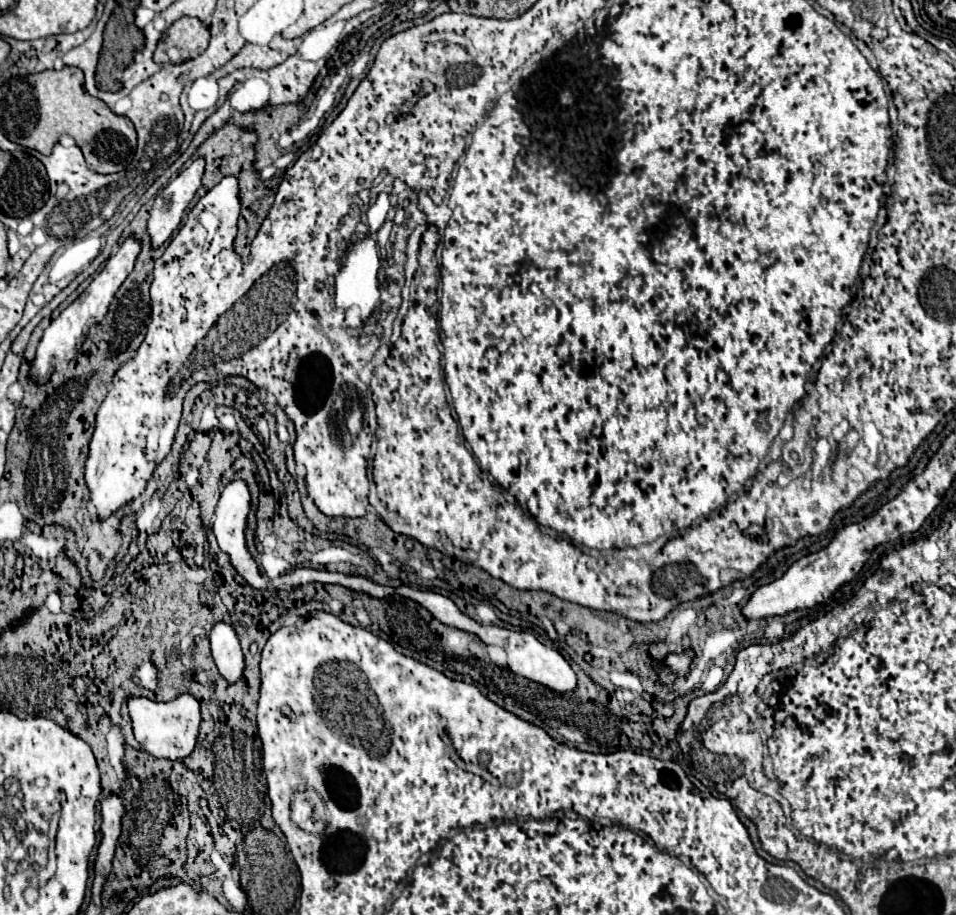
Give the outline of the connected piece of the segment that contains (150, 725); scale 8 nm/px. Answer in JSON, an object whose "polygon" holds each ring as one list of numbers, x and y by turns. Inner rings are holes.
{"polygon":[[183,693,177,699,163,705,137,705,137,697,129,697,127,709,133,723,135,739,139,741,141,749,147,751,149,755,175,761,175,759,187,757,193,751,197,741,199,721,201,721,199,701,193,695]]}

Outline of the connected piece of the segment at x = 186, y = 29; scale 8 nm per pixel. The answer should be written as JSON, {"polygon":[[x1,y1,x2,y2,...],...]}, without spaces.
{"polygon":[[181,17,177,19,161,37,153,59,157,63,169,63,167,49,183,49,189,57,201,55,209,45,209,29,197,17]]}

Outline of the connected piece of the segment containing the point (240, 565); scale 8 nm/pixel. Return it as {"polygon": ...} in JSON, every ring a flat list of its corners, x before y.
{"polygon":[[233,481,229,483,221,497,219,497,219,503,215,507,215,515,213,515,213,523,211,523,211,529,215,533,215,539,217,539,217,545,219,549,229,557,229,563,231,567,253,587,253,589,269,589,271,587,271,581,265,579,257,567,257,563,253,561,253,557,249,555,247,547,245,547,245,525,247,525,247,515,249,515,249,501,251,501,251,495,249,495,249,489,243,481]]}

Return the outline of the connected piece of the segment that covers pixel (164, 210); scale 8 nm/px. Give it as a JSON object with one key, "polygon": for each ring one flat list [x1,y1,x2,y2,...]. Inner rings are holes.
{"polygon":[[195,159,191,167,181,171,153,201,151,215,147,221,147,233,151,237,151,249,161,247,171,233,179,227,185,209,193,201,203,177,203,159]]}

